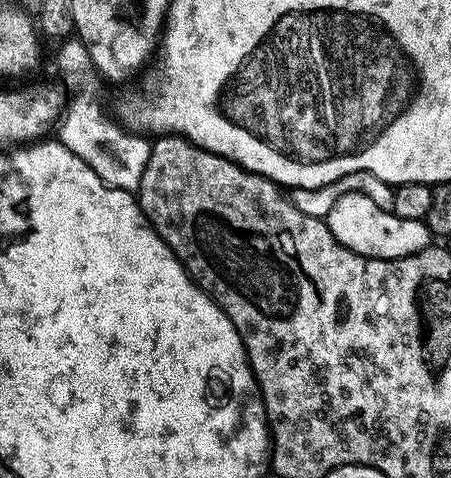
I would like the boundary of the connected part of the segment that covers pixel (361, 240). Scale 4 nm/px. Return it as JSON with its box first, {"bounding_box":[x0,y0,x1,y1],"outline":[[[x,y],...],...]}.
{"bounding_box":[326,191,434,259],"outline":[[[351,191],[338,197],[326,222],[330,233],[334,233],[334,237],[346,249],[371,259],[397,259],[413,255],[430,246],[434,239],[425,220],[398,217],[393,211],[374,205],[374,201],[370,201],[370,197],[361,191]]]}

